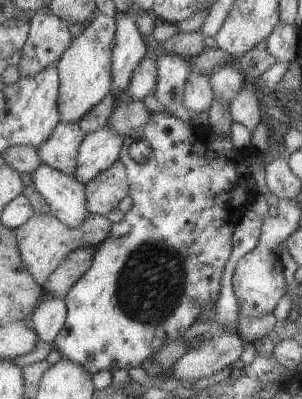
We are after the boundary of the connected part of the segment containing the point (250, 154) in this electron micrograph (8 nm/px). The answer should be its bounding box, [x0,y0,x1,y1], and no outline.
[54,112,263,374]

